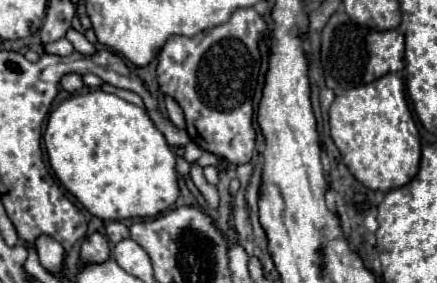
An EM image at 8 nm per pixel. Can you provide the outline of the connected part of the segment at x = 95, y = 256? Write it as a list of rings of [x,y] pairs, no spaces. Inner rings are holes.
[[[94,232],[84,238],[82,242],[82,252],[80,252],[80,264],[90,264],[90,262],[106,262],[110,258],[110,246],[106,236],[100,232]]]

